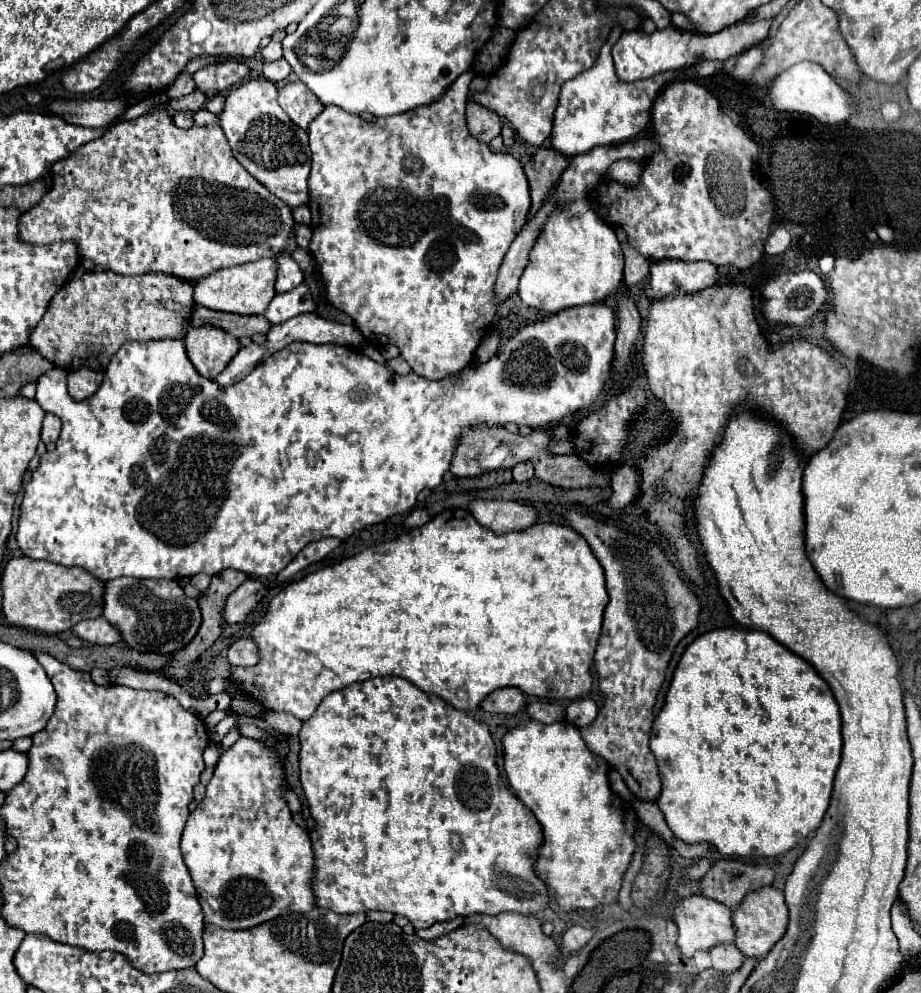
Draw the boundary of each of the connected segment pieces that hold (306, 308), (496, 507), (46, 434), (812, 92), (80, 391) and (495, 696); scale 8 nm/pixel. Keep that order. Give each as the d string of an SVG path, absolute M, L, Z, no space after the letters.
M306 283L286 291L286 293L276 293L274 299L270 301L264 317L276 325L276 323L284 323L296 315L302 313L312 313L316 311L316 303L312 299L312 293L308 289Z
M475 499L467 509L478 523L494 533L520 531L536 521L536 511L516 501Z
M48 413L44 417L44 425L42 425L42 441L50 443L56 441L60 435L60 419L54 413Z
M798 63L772 81L768 97L778 111L796 111L796 113L806 113L818 119L820 123L826 125L838 125L844 123L852 115L852 103L846 91L816 63Z
M78 369L78 371L68 373L68 393L76 401L82 401L94 395L100 383L102 383L102 375L92 369Z
M514 687L506 689L496 689L482 701L482 709L490 713L516 713L524 705L524 695L522 691Z

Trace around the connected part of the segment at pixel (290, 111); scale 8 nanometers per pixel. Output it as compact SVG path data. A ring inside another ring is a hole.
M290 81L278 91L278 103L284 109L284 113L302 129L308 129L308 125L316 119L318 113L322 113L324 105L302 85L300 81Z

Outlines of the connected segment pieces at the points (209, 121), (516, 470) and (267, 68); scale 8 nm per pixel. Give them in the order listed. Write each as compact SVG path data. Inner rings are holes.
M200 109L200 111L194 113L194 121L196 121L198 125L216 125L216 123L218 123L218 115L210 113L208 109Z
M518 463L516 467L512 467L512 475L514 475L514 481L522 483L522 481L534 477L534 467L532 467L532 463Z
M278 59L274 63L264 63L264 77L272 83L282 83L286 81L290 75L292 75L292 69L290 65L284 61L284 59Z

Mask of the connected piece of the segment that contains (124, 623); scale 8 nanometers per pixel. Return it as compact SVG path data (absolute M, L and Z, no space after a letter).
M118 577L106 583L104 619L118 627L128 647L152 653L174 653L184 649L202 623L196 599L184 595L174 579Z

